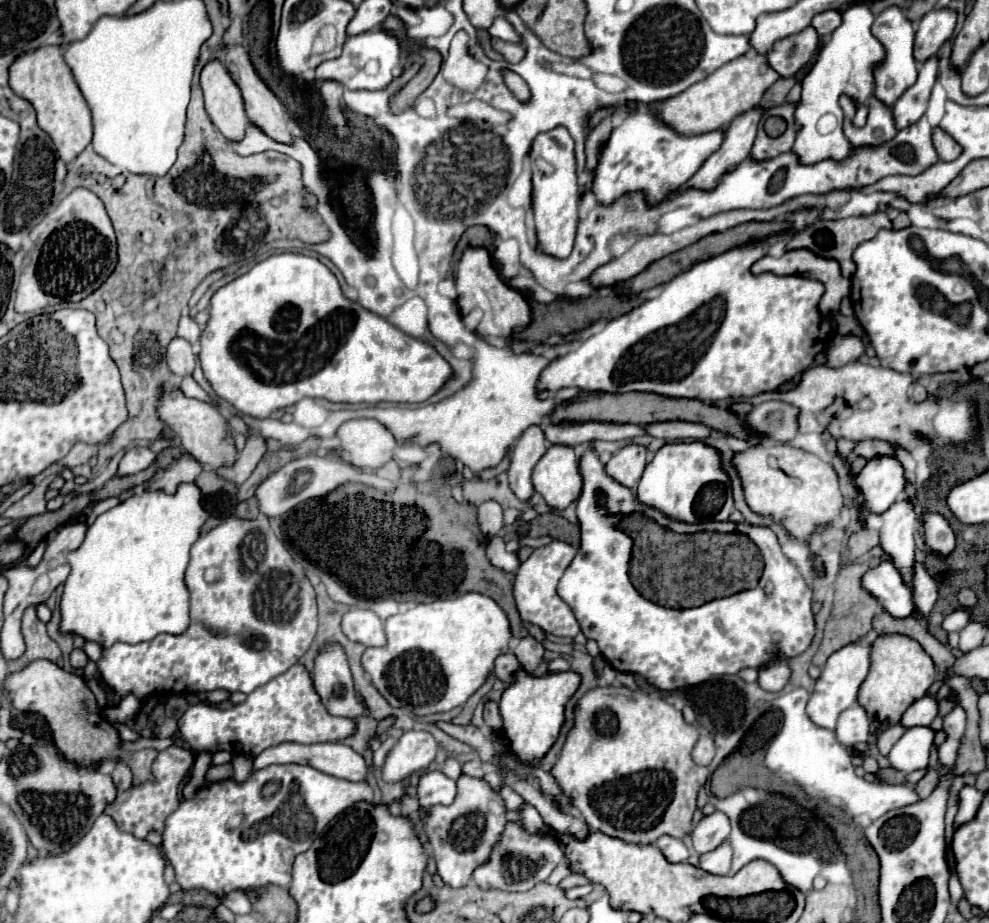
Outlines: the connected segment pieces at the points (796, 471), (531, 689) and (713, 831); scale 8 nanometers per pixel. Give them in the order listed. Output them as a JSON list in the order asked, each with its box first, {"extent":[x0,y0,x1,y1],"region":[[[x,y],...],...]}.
[{"extent":[734,444,842,542],"region":[[[756,444],[736,454],[734,466],[742,478],[748,506],[758,514],[772,516],[796,540],[810,542],[824,524],[832,524],[840,518],[842,494],[838,490],[838,476],[834,468],[816,454],[788,444]]]},{"extent":[500,670,580,764],"region":[[[524,670],[516,674],[516,682],[510,684],[502,694],[500,714],[504,720],[506,734],[512,742],[512,750],[508,754],[514,756],[518,764],[540,760],[550,750],[564,722],[564,704],[576,692],[578,684],[580,684],[580,676],[574,672],[548,674],[542,678],[528,676]]]},{"extent":[692,812,730,854],"region":[[[714,812],[710,816],[704,816],[694,832],[692,832],[692,842],[698,854],[714,850],[718,844],[722,844],[730,834],[730,818],[724,812]]]}]

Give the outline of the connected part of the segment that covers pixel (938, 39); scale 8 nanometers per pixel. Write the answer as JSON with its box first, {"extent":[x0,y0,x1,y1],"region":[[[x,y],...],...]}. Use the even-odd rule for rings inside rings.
{"extent":[914,8,956,62],"region":[[[942,8],[928,12],[916,26],[916,44],[914,56],[918,62],[928,60],[928,56],[936,56],[938,48],[952,36],[956,24],[956,12]]]}

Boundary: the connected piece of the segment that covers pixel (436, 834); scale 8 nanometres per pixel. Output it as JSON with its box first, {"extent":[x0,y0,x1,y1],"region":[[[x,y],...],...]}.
{"extent":[418,774,506,888],"region":[[[460,774],[456,786],[458,794],[450,806],[436,804],[418,810],[418,818],[424,824],[424,832],[432,844],[438,874],[444,884],[452,888],[466,886],[472,880],[472,870],[488,860],[488,854],[506,824],[504,800],[486,780]]]}

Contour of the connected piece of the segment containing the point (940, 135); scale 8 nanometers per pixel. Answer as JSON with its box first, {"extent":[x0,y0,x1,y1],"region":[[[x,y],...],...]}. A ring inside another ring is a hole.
{"extent":[932,126,962,162],"region":[[[936,126],[932,130],[932,144],[938,152],[938,158],[944,162],[956,160],[956,156],[960,156],[960,152],[962,152],[960,144],[956,144],[956,140],[952,140],[940,126]]]}

